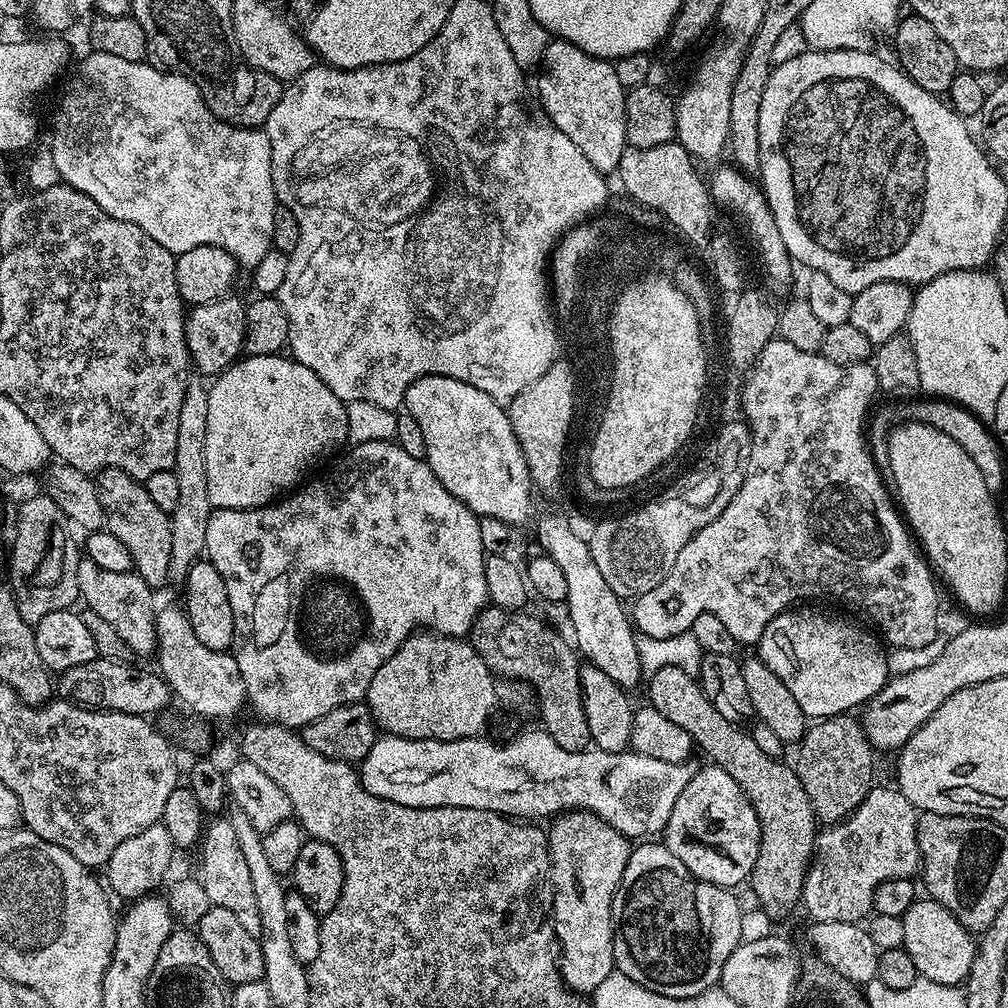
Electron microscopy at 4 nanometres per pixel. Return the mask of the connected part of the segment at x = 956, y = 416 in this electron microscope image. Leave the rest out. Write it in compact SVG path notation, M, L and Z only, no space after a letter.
M920 398L915 402L888 402L888 405L875 416L876 413L870 420L871 431L873 428L874 431L882 431L881 433L883 433L893 422L915 422L917 424L929 424L934 426L934 430L942 430L942 434L950 434L950 438L954 438L954 442L958 442L958 446L962 446L962 450L966 450L966 454L970 454L970 458L974 458L978 470L982 470L982 478L986 478L988 489L993 494L1000 494L1000 491L1003 490L1005 453L1001 452L1000 442L990 431L989 425L978 419L968 409L961 408L960 405L952 403L951 400Z

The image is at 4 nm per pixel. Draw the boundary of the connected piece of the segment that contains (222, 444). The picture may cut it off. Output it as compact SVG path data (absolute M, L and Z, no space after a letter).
M245 355L231 364L211 381L208 388L204 453L206 490L210 490L213 509L262 508L293 486L299 485L300 476L307 477L307 472L315 466L316 460L331 452L339 453L349 443L347 413L345 401L338 399L330 386L326 386L326 382L314 374L314 370L302 366L287 355Z

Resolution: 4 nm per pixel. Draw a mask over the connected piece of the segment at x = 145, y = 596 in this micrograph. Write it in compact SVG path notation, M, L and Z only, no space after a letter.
M87 558L78 562L78 590L80 600L86 605L87 611L98 614L122 637L122 642L130 646L130 650L137 657L151 657L156 651L156 613L158 603L154 597L154 590L137 576L135 571L119 572L118 570L102 570Z

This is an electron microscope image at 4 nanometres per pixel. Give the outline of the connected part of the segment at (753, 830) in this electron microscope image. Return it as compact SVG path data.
M711 762L697 767L696 773L674 804L669 821L662 833L662 843L686 866L690 876L735 889L749 879L760 849L760 823L754 806L742 794L742 786Z

